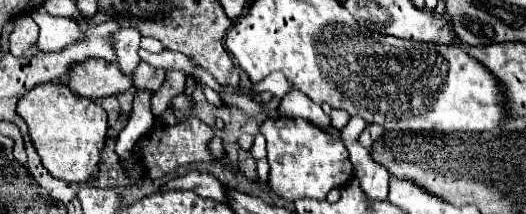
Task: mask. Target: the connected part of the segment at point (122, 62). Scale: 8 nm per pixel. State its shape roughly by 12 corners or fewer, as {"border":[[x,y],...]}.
{"border":[[133,29],[113,35],[113,51],[123,73],[137,67],[141,35]]}

